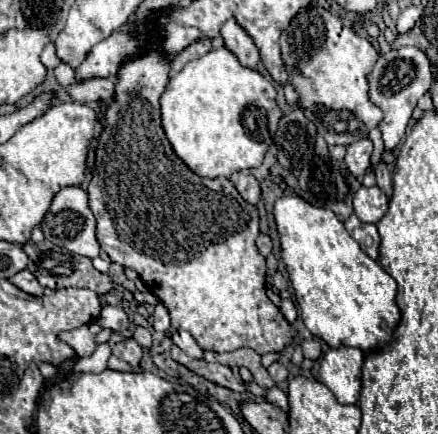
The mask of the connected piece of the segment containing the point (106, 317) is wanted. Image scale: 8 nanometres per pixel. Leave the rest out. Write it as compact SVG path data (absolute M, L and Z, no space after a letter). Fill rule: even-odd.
M105 304L103 310L101 310L101 316L99 316L99 324L103 328L113 330L113 332L125 332L131 322L129 322L129 318L127 318L127 314L125 314L123 308L119 308L119 306L107 306Z

